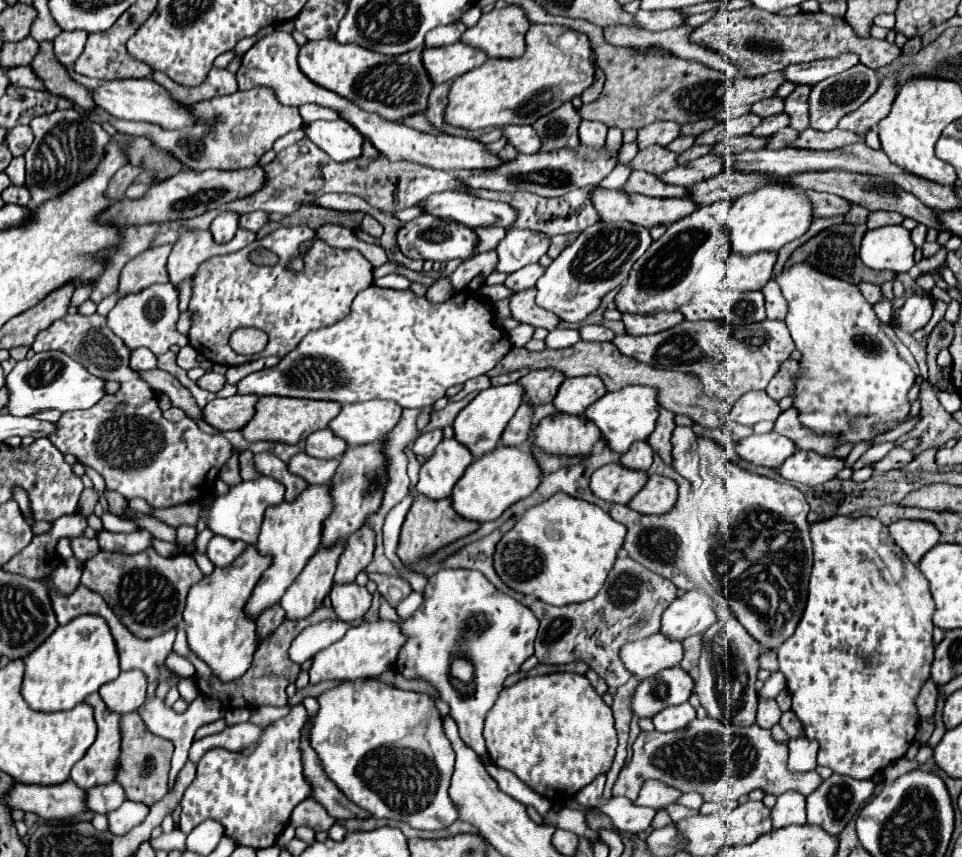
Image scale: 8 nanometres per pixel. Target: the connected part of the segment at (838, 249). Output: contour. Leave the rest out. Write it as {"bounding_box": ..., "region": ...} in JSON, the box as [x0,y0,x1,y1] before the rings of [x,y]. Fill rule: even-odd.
{"bounding_box":[785,223,895,285],"region":[[[849,223],[833,225],[833,227],[825,229],[825,231],[821,231],[819,235],[815,235],[813,239],[809,239],[805,245],[801,245],[789,257],[789,261],[785,265],[791,267],[795,263],[807,263],[807,265],[815,267],[821,273],[827,273],[831,277],[843,279],[843,281],[853,283],[853,285],[859,285],[863,281],[873,283],[873,285],[883,285],[887,281],[891,281],[895,277],[895,273],[891,273],[891,271],[873,271],[873,269],[869,269],[869,267],[865,267],[861,263],[861,259],[859,259],[859,245],[861,245],[861,239],[863,239],[865,231],[867,231],[865,225],[849,225]]]}

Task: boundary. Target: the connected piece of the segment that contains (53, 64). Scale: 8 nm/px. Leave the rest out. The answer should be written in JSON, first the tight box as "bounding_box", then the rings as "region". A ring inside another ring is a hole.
{"bounding_box":[31,41,93,107],"region":[[[51,41],[39,43],[39,51],[37,51],[35,59],[31,61],[31,69],[39,75],[39,79],[45,83],[49,93],[67,97],[73,103],[77,103],[79,107],[93,107],[93,99],[89,99],[89,89],[75,83],[67,75],[65,67],[61,67],[61,63],[57,63]]]}

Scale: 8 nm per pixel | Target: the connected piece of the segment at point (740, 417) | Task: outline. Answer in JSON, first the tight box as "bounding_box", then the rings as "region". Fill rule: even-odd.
{"bounding_box":[731,391,781,425],"region":[[[765,391],[745,393],[731,409],[731,419],[743,425],[755,425],[759,421],[773,421],[781,413],[777,401],[773,401]]]}

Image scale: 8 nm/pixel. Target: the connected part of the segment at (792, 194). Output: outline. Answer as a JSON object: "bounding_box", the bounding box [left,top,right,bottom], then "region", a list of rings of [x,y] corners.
{"bounding_box":[729,185,813,255],"region":[[[765,185],[757,191],[739,197],[729,209],[729,241],[731,249],[741,255],[751,255],[757,251],[779,251],[783,245],[799,239],[813,223],[813,203],[811,199],[793,187]]]}

